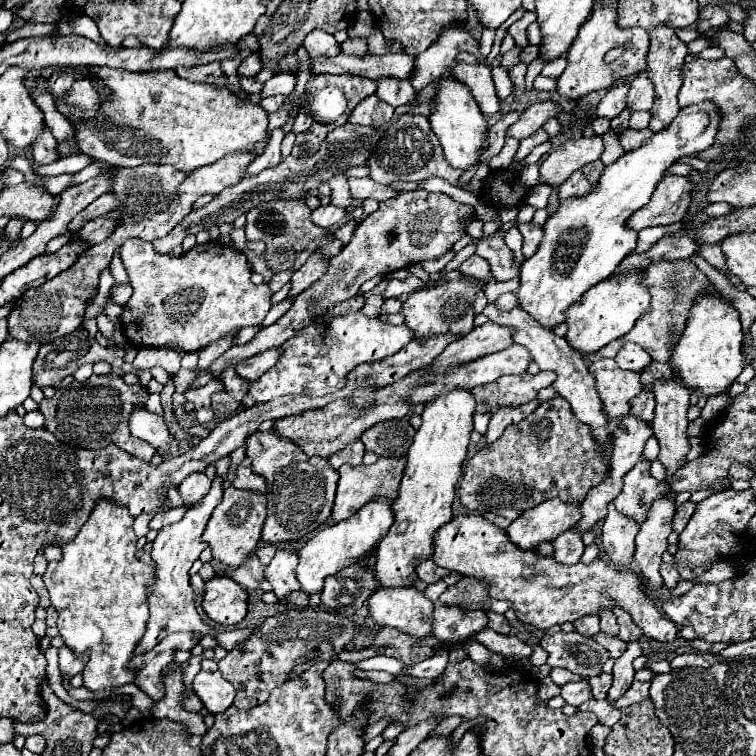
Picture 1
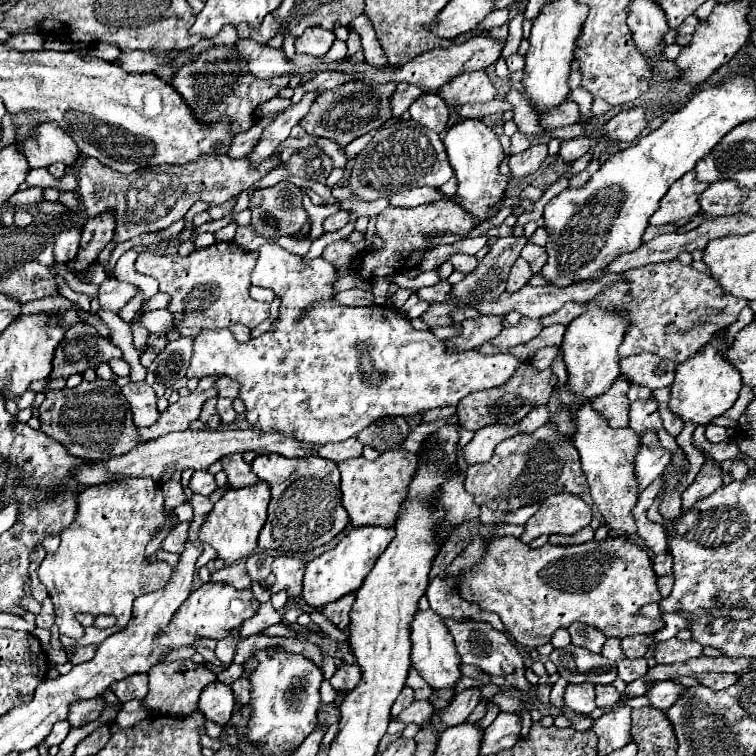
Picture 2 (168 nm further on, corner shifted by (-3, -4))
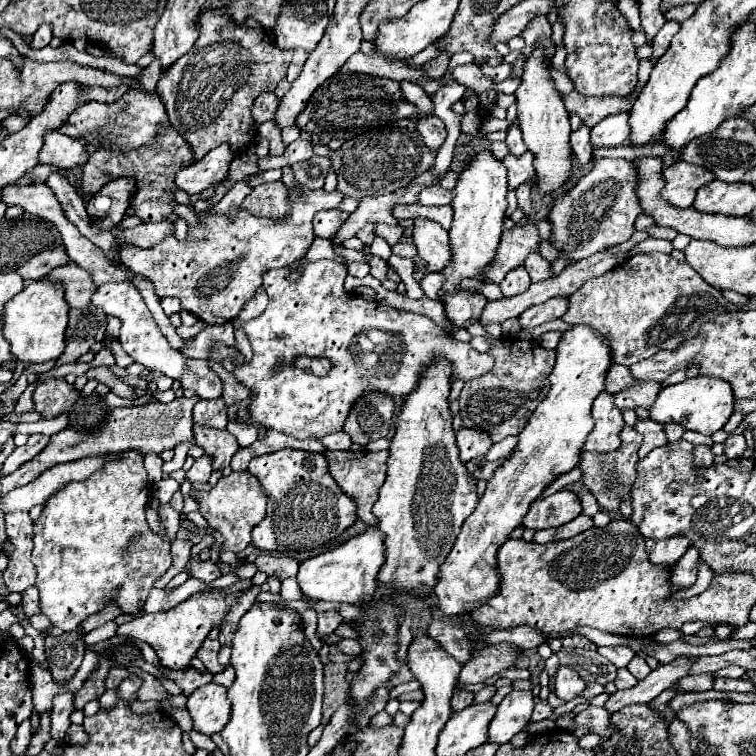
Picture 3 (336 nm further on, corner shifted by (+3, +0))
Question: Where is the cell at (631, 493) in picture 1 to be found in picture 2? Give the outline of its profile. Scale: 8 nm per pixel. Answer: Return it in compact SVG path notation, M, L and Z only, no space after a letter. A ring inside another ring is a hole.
M642 447L636 457L636 479L640 483L640 491L646 489L656 478L661 477L670 463L672 453L664 447Z

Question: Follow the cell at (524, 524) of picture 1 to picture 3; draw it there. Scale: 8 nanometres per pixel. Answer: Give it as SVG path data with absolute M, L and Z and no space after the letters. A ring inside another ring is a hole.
M560 489L550 497L536 499L530 505L528 515L524 517L524 527L528 529L546 529L546 527L560 527L582 513L580 499L570 489Z

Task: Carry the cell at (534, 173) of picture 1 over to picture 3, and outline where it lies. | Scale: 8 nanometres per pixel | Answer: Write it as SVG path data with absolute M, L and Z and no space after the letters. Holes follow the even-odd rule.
M616 113L604 117L598 125L592 127L590 143L594 147L618 147L630 137L630 123L628 113Z

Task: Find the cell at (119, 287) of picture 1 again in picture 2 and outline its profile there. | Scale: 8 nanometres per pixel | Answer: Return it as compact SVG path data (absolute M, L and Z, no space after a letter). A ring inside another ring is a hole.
M158 292L148 301L143 301L142 307L145 311L153 311L156 309L165 308L169 305L171 298L166 293Z

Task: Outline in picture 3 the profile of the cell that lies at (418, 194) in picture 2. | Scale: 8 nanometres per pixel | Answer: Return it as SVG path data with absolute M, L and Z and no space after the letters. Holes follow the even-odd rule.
M438 183L424 187L418 193L418 203L422 203L422 205L446 205L450 201L452 201L452 193L444 187L440 187Z

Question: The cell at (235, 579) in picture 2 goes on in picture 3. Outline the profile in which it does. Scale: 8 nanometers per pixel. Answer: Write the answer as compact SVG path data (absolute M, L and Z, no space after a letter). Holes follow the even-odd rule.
M192 557L192 565L190 565L190 573L192 577L204 581L204 583L212 583L214 579L222 577L222 571L218 565L214 565L210 559L208 561L200 561L198 557Z

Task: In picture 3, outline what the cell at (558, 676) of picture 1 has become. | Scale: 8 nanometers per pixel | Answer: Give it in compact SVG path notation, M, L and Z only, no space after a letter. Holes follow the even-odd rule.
M541 700L539 703L536 703L534 707L534 713L532 713L532 721L542 721L542 719L548 719L552 717L554 709L550 707L550 703L547 700Z

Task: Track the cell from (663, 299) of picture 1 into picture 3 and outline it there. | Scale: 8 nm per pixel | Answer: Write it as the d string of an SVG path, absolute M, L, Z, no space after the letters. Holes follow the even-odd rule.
M640 253L626 259L612 271L604 273L602 277L586 281L576 293L568 297L568 311L560 319L566 321L568 325L586 323L602 331L610 341L612 361L630 367L646 357L652 357L656 351L678 349L684 341L698 337L700 327L704 323L714 321L718 315L730 313L732 309L734 305L722 295L722 291L708 285L700 277L700 273L696 273L688 263L680 263L664 253Z

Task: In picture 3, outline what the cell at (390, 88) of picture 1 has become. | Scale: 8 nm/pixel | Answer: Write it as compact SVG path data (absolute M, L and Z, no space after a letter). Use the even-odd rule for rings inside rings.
M428 115L428 117L418 117L416 119L418 131L422 135L422 139L426 141L426 145L430 145L430 149L438 149L442 145L442 141L446 139L446 129L444 123L436 117L436 115Z

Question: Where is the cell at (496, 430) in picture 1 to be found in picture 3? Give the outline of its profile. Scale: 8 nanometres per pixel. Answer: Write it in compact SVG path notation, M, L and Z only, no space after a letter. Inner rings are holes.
M462 427L456 433L456 443L458 443L458 449L460 449L460 461L462 463L486 455L490 451L490 447L494 445L494 441L490 439L490 435L486 431L466 429L466 427Z

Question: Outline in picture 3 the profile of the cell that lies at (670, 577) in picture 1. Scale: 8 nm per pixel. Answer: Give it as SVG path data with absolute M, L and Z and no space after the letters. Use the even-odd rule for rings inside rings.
M670 537L670 539L662 539L662 541L654 541L654 539L646 539L646 551L648 557L654 565L674 565L690 547L690 543L684 537Z

